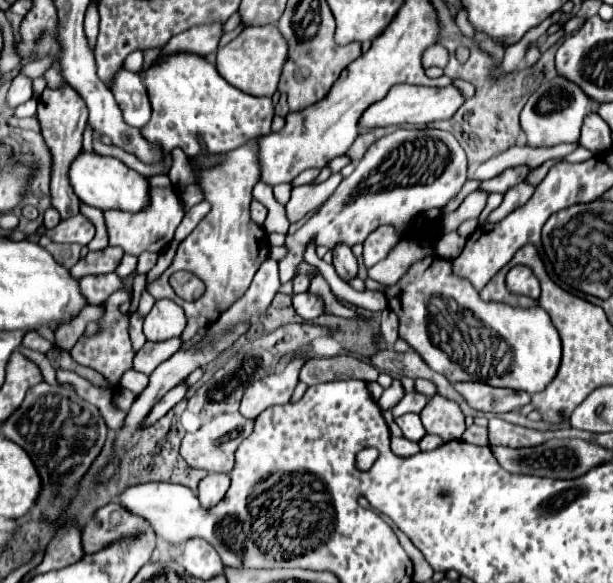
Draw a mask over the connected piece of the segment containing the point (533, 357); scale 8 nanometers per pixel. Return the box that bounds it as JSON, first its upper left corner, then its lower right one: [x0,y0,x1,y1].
[387,256,561,394]

